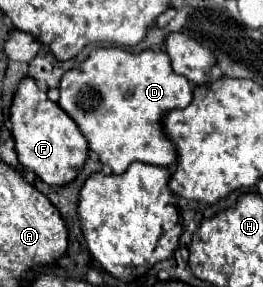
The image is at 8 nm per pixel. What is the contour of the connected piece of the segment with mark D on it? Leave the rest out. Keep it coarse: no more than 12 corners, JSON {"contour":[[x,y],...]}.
{"contour":[[95,48],[59,106],[115,174],[171,166],[193,86],[165,52]]}

